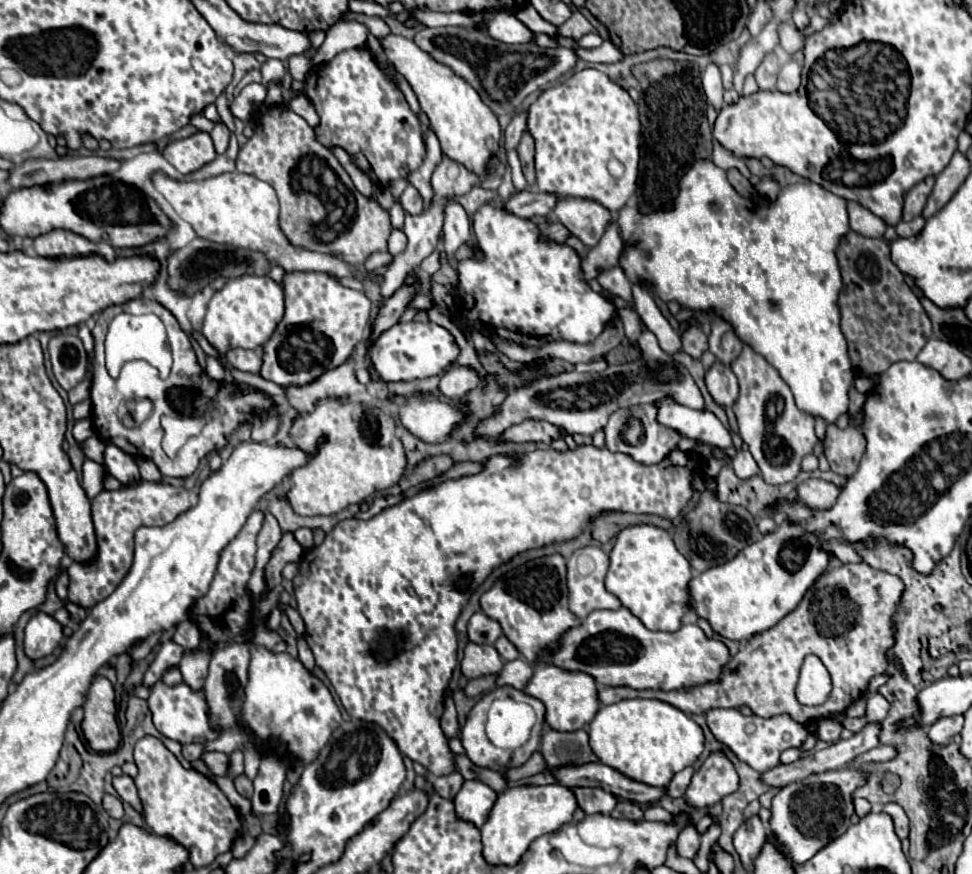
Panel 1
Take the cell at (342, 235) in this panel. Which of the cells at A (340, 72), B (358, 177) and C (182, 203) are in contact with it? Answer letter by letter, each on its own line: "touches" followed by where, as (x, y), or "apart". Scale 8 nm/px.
A: touches (318, 140)
B: touches (348, 174)
C: touches (285, 233)

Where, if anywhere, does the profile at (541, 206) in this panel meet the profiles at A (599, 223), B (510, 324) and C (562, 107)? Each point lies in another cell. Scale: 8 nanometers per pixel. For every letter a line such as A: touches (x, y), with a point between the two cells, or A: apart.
A: touches (554, 206)
B: touches (514, 214)
C: touches (548, 193)

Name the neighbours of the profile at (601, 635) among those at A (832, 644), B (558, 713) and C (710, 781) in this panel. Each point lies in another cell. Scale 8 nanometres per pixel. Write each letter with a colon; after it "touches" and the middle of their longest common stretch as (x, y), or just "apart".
A: touches (669, 690)
B: touches (571, 670)
C: apart

